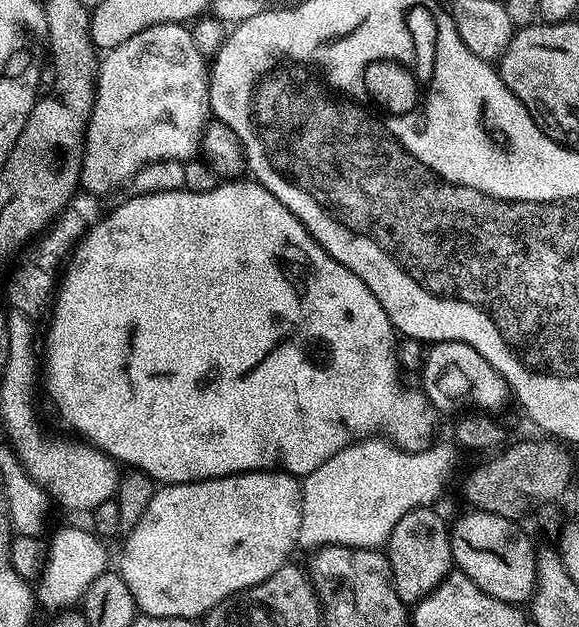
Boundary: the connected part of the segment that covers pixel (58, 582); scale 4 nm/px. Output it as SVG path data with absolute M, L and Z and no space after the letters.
M61 528L48 541L49 557L45 560L45 569L35 588L35 596L45 608L69 608L72 604L80 605L85 598L85 591L99 578L101 572L106 571L104 543L92 531L84 532L81 528Z

